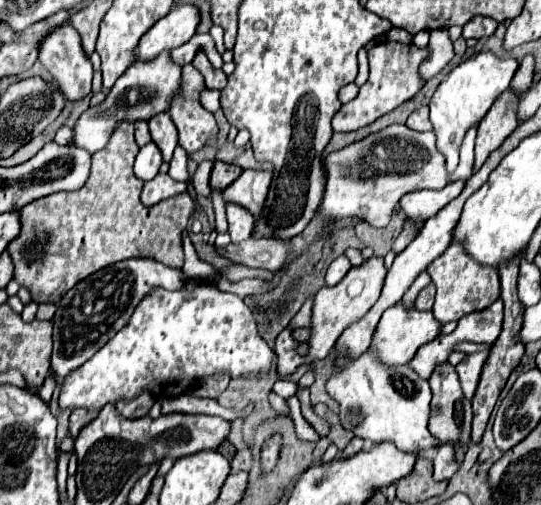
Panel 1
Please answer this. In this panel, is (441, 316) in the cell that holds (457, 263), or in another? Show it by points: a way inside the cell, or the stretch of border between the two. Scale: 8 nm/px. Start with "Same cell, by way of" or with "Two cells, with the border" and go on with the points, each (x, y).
Same cell, by way of (441, 301)

